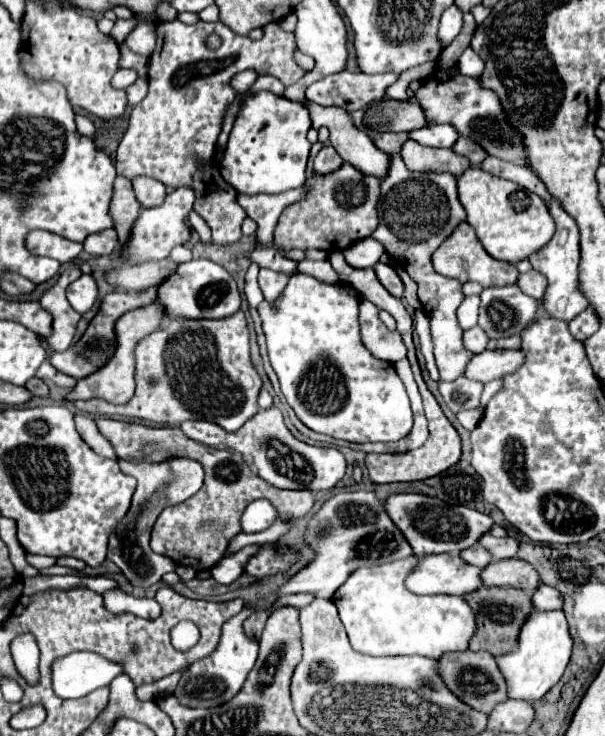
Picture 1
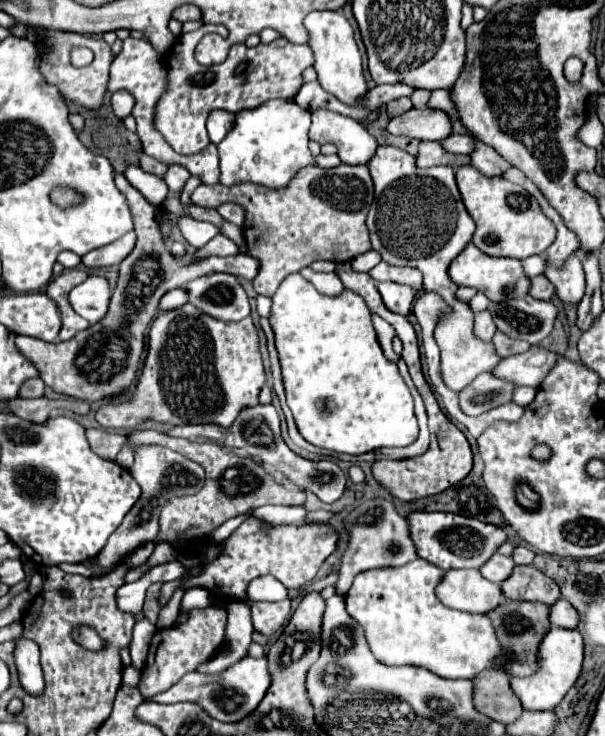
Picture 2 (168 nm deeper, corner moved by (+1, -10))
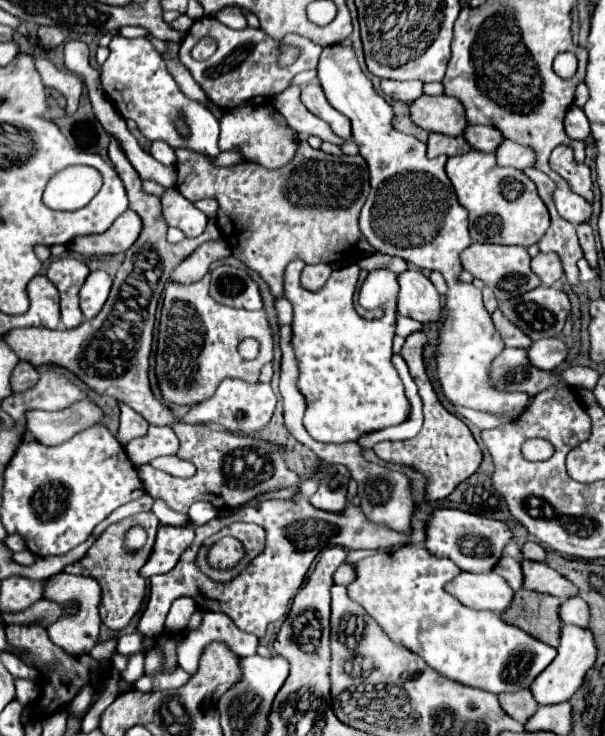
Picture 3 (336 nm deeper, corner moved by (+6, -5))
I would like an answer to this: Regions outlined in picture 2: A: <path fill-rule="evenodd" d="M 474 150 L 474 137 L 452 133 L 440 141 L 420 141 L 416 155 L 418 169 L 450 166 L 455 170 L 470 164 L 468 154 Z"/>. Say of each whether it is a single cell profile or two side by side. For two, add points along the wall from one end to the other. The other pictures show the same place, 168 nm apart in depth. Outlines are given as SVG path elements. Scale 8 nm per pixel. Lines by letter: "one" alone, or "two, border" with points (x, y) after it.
A: two, border (440, 141), (440, 145), (450, 153), (467, 155)

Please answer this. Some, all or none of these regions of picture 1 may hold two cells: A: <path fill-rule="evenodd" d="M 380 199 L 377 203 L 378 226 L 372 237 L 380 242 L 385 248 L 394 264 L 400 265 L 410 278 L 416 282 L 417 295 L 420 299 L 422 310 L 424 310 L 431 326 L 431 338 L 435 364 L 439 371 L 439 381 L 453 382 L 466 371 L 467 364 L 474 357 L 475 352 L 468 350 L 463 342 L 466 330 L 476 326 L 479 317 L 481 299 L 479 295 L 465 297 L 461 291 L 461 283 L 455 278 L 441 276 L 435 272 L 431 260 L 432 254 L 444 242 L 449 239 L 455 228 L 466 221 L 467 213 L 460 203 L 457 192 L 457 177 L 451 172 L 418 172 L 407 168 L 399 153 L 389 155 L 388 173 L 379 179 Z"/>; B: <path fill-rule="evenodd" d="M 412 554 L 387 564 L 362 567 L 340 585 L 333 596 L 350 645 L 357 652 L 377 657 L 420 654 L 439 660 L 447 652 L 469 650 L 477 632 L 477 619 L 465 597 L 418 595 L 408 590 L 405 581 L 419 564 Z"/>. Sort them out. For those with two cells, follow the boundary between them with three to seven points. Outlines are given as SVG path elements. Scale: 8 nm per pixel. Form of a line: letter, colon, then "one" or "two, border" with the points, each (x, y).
A: two, border (464, 296), (457, 307), (456, 317), (459, 325), (465, 330)
B: one

